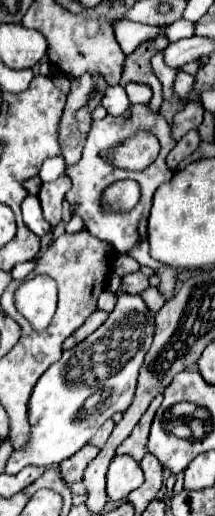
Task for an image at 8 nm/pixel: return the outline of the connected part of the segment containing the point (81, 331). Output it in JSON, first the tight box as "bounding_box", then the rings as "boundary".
{"bounding_box":[64,310,108,350],"boundary":[[[96,310],[70,338],[66,338],[66,342],[64,342],[64,350],[70,350],[70,348],[74,348],[78,342],[82,342],[86,336],[90,336],[96,328],[100,328],[102,324],[104,324],[104,320],[108,318],[108,312],[104,312],[104,310]]]}

